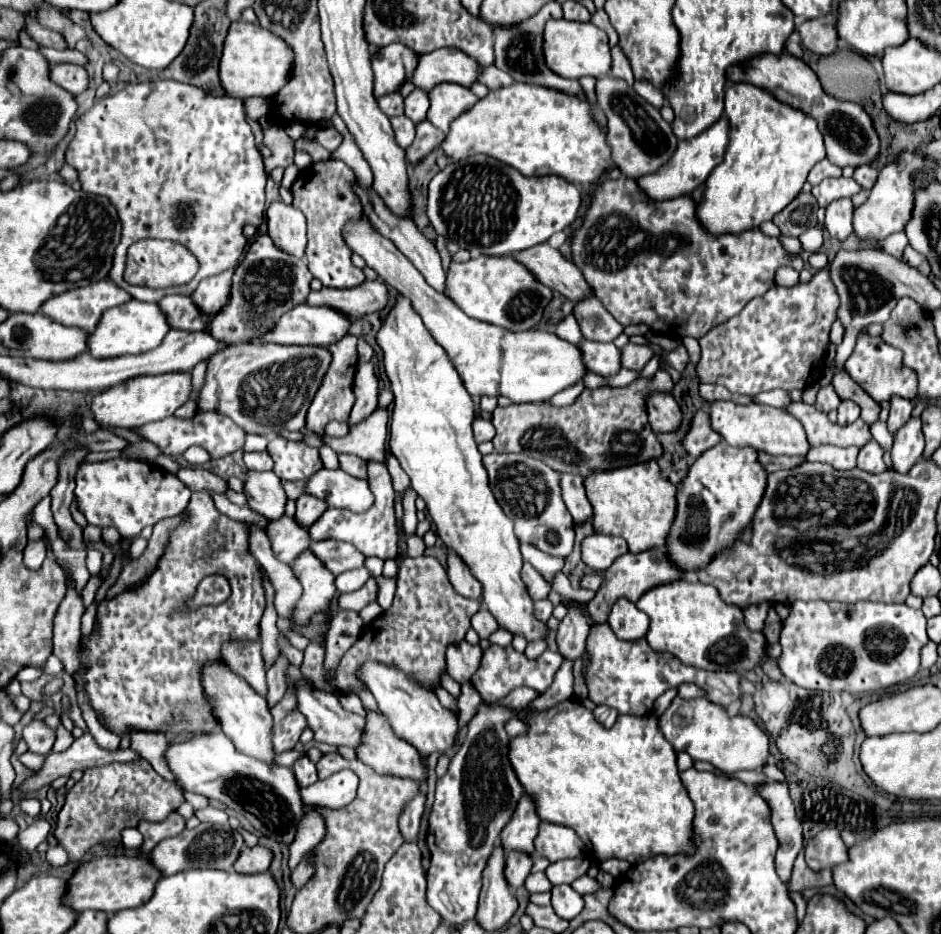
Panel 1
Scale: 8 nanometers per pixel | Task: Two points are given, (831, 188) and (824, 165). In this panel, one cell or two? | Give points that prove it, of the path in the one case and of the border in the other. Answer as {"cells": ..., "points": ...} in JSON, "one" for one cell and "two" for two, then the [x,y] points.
{"cells":"two","points":[[813,186],[819,185],[823,180],[826,180],[827,178],[838,178],[842,176]]}

